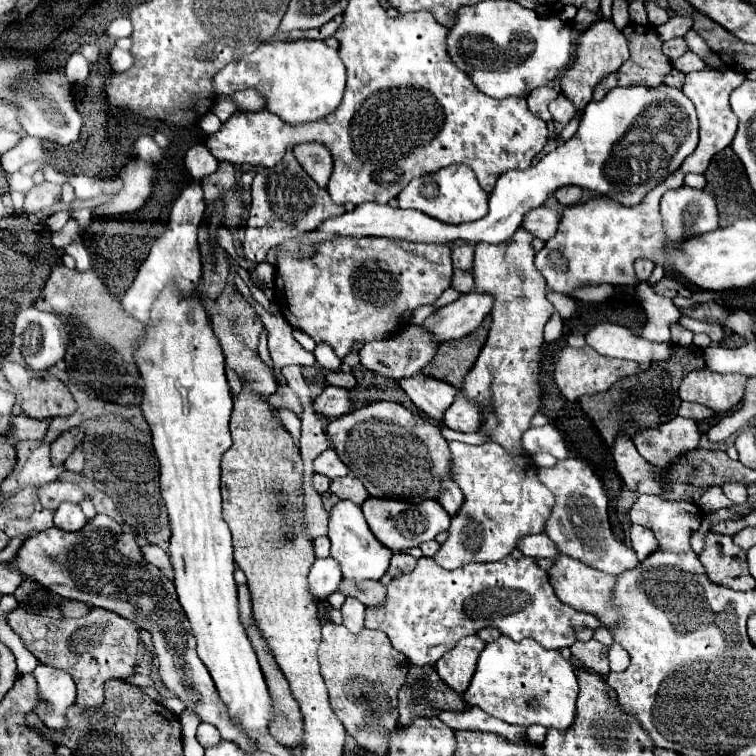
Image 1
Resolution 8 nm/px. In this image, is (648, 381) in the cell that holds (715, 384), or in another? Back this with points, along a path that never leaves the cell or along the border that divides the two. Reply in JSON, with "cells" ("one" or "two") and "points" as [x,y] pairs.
{"cells":"two","points":[[683,402],[678,391],[684,377],[692,371],[705,368]]}

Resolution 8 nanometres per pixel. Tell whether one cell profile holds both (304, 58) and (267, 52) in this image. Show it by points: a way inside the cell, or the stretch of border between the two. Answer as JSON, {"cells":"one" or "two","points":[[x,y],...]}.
{"cells":"one","points":[[286,56]]}

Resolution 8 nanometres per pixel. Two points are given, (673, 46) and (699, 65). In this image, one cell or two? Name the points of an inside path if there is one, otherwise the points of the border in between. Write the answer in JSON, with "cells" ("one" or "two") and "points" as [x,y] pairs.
{"cells":"two","points":[[673,62],[676,59],[682,57],[684,53],[687,53],[689,51]]}

